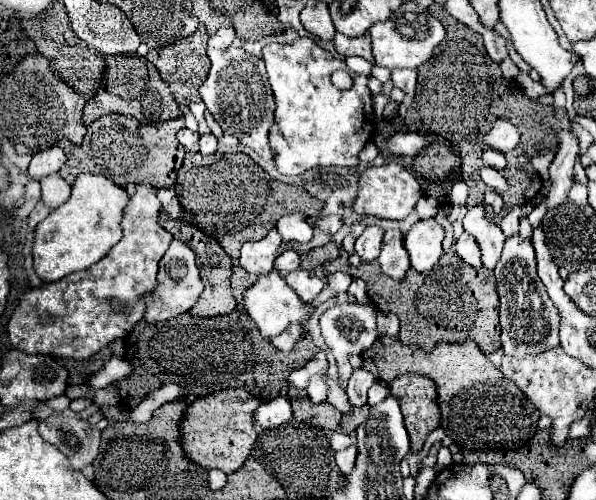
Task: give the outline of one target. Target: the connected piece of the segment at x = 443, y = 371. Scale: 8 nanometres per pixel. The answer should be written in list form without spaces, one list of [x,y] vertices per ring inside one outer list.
[[[381,336],[363,352],[365,368],[381,382],[391,382],[399,374],[423,374],[437,384],[441,428],[463,450],[517,450],[539,430],[539,410],[527,396],[507,380],[471,340],[463,344],[441,342],[431,352],[419,346],[403,346],[391,336]]]

